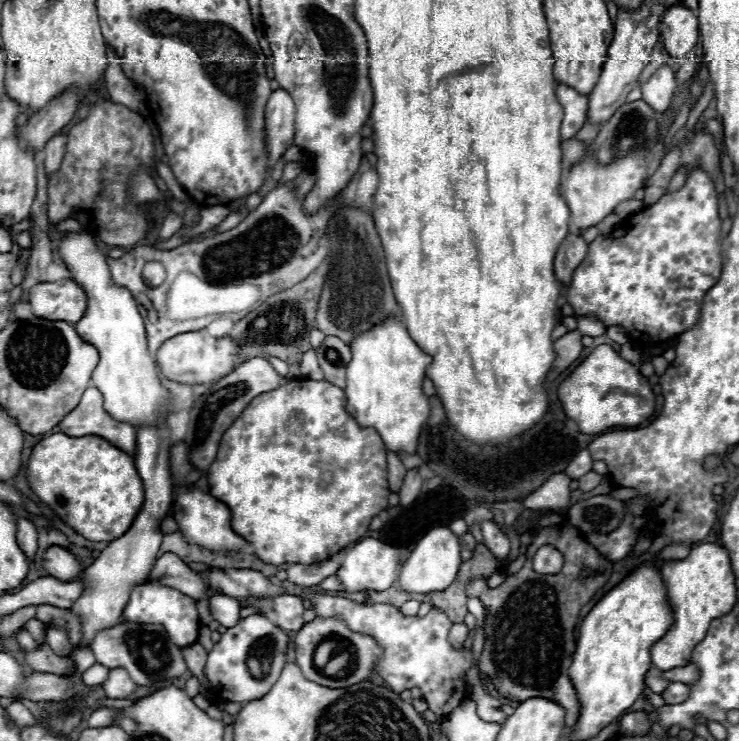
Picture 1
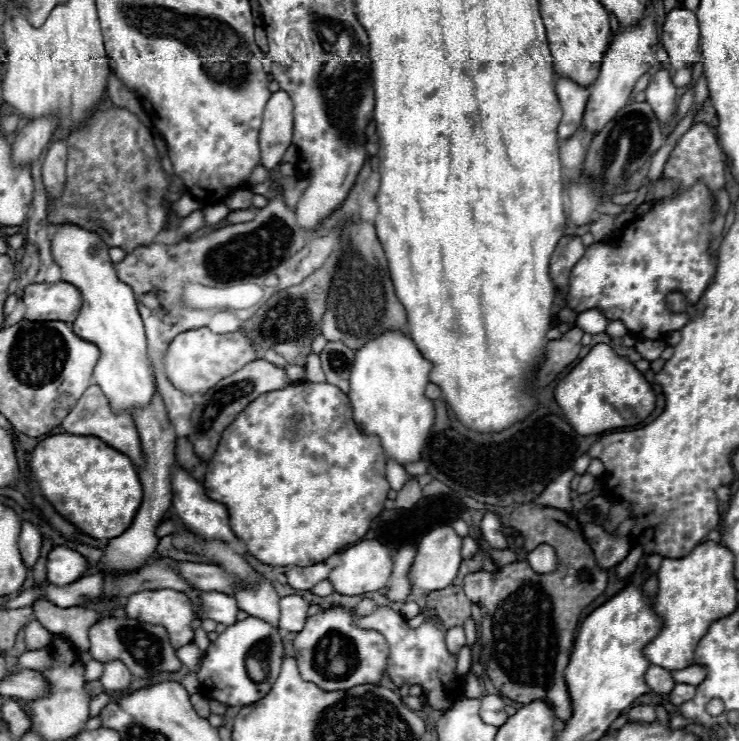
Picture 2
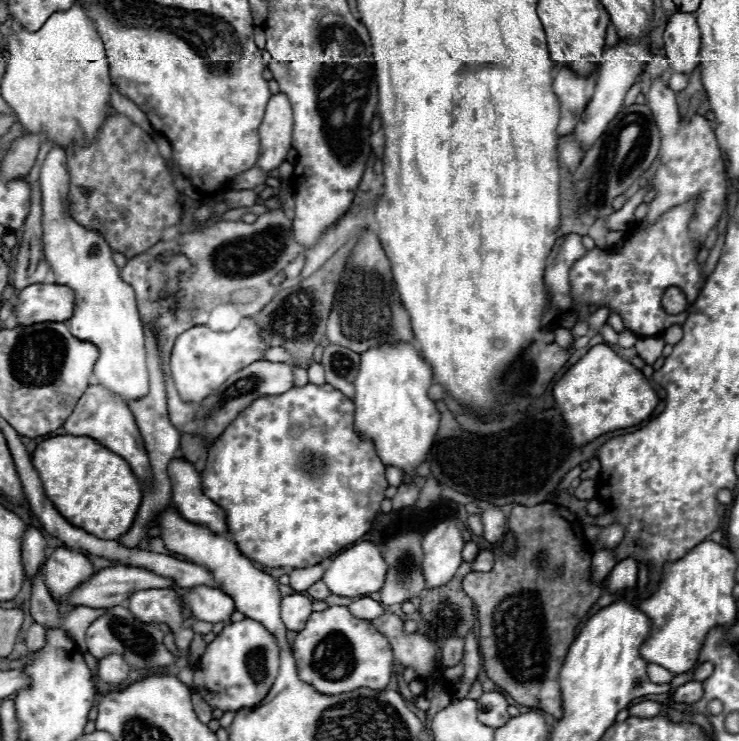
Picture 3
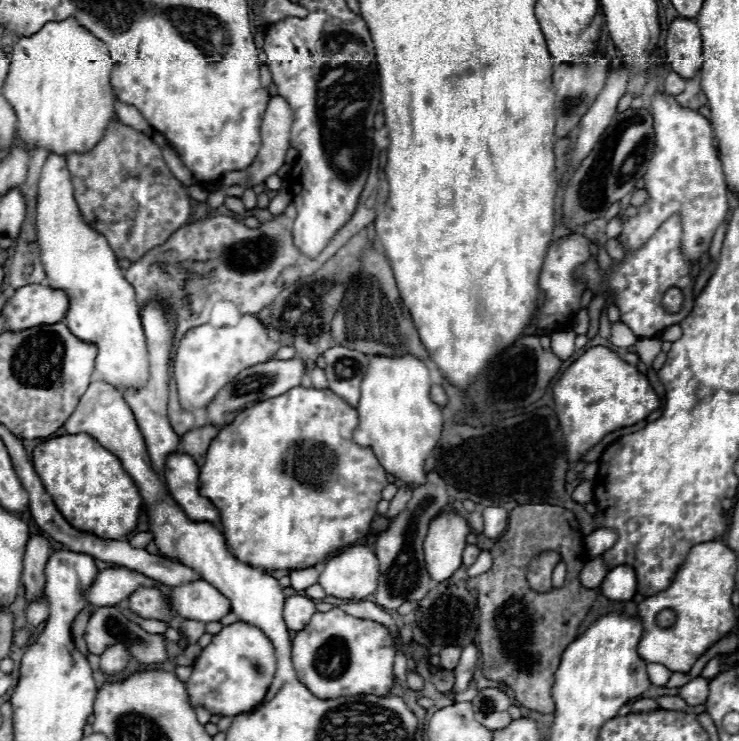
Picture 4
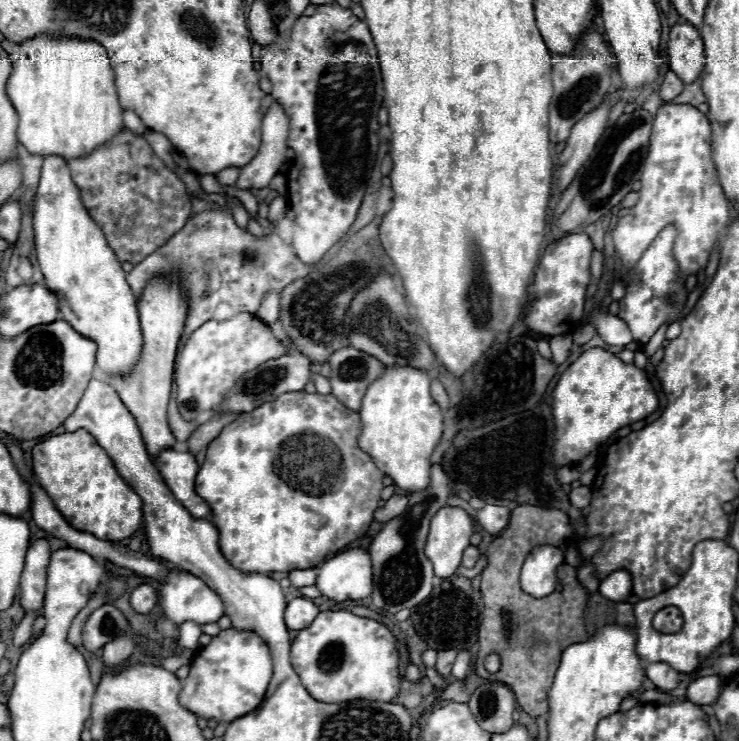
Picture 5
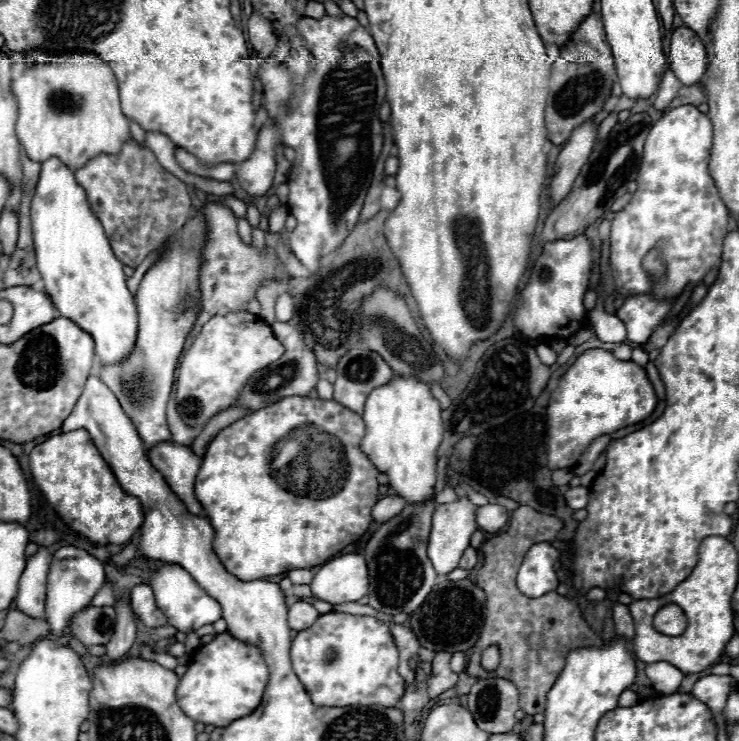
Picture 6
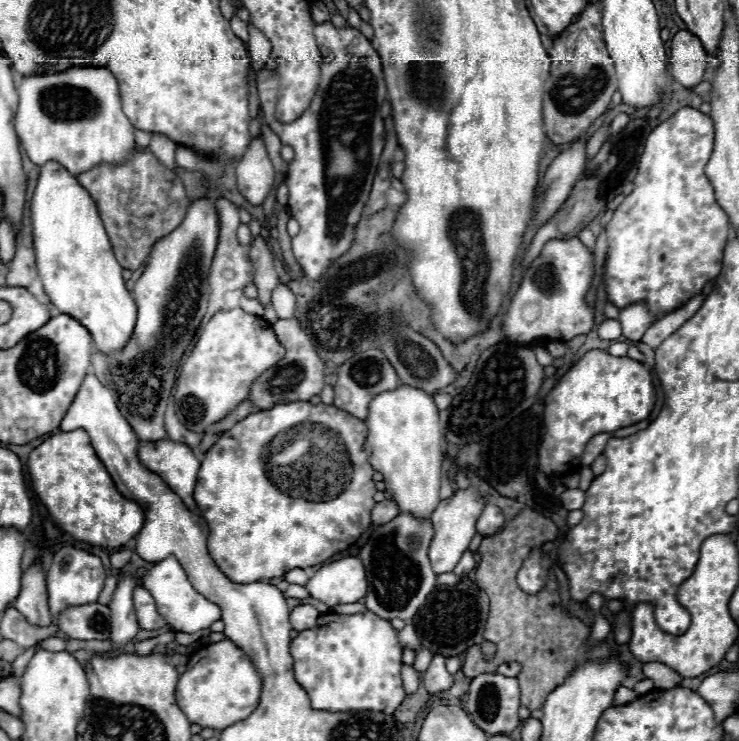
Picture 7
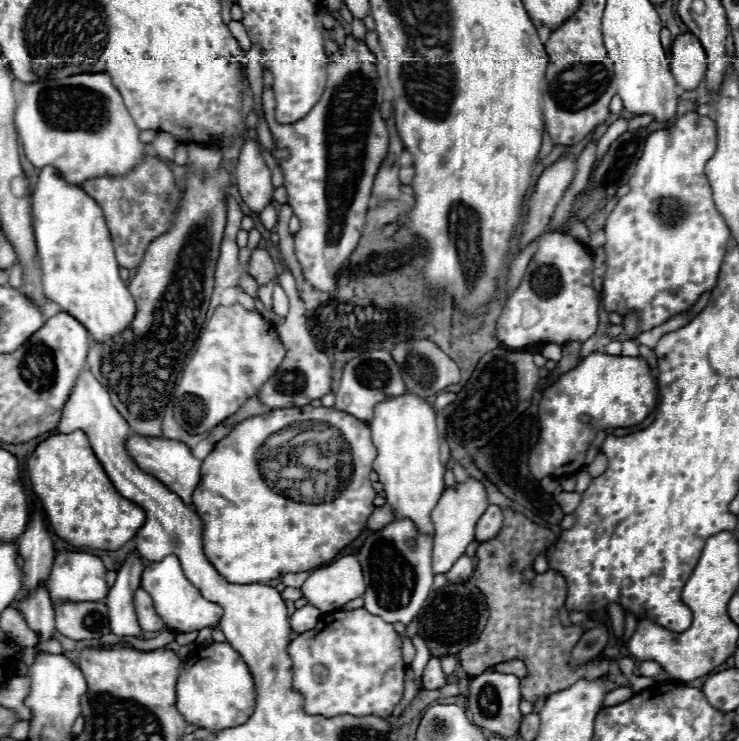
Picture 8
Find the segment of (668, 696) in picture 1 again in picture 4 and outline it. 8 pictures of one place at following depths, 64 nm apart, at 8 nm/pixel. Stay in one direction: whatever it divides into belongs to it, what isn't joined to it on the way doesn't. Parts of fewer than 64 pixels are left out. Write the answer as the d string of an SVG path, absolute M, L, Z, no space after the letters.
M696 678L688 684L684 684L680 688L680 696L690 704L690 706L696 706L696 704L704 704L706 698L708 698L708 692L710 692L710 678Z

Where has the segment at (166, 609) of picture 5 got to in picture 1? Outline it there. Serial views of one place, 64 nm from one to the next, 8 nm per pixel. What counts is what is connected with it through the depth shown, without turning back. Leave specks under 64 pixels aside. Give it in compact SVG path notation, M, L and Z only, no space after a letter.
M214 594L210 596L210 614L222 626L232 628L240 622L240 602L224 594Z

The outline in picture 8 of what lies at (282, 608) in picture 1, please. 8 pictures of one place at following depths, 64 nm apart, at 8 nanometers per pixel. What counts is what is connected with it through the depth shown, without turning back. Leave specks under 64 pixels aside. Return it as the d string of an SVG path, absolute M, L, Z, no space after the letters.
M306 604L304 608L296 610L296 612L290 616L290 626L292 626L292 630L294 630L296 634L308 632L308 630L312 630L312 628L318 624L320 614L322 614L322 612L320 612L318 608Z

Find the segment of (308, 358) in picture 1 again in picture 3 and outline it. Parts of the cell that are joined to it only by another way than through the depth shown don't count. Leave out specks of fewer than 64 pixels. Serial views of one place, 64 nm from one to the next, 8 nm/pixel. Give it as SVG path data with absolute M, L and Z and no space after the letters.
M312 362L312 364L310 364L310 368L308 368L308 378L310 378L310 382L312 382L312 384L322 386L322 384L326 382L326 380L324 380L324 368L322 368L322 364Z

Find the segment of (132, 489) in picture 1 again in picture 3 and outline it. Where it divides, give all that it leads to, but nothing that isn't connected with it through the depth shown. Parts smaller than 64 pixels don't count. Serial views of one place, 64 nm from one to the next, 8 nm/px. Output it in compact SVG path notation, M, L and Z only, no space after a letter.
M54 436L36 446L32 464L40 474L46 496L58 512L76 528L104 540L126 534L142 502L142 490L124 458L110 452L90 436Z

